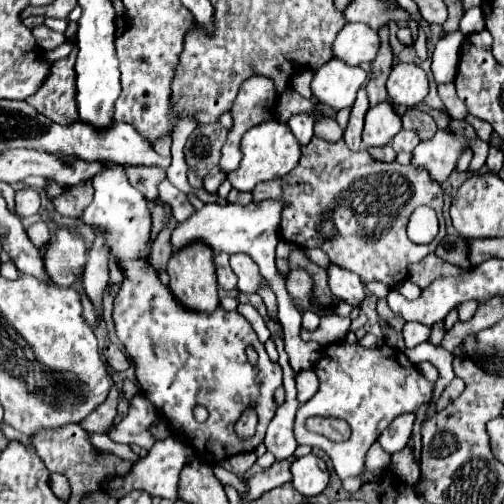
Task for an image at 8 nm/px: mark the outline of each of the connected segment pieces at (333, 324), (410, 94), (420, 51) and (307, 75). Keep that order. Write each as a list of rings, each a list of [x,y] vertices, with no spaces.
[[[328,315],[320,318],[320,324],[316,331],[308,332],[303,327],[300,329],[300,336],[305,341],[315,341],[326,346],[344,336],[350,327],[351,319],[342,318],[337,315]]]
[[[398,63],[392,67],[386,89],[394,105],[414,107],[428,95],[428,77],[414,63]]]
[[[418,27],[418,37],[414,43],[414,48],[416,50],[416,54],[418,58],[420,58],[421,60],[424,60],[426,59],[426,57],[428,57],[426,41],[427,41],[427,37],[425,35],[424,30]]]
[[[298,71],[298,73],[290,79],[290,87],[292,87],[294,91],[298,91],[302,97],[310,99],[310,97],[312,97],[310,81],[312,81],[312,71]]]

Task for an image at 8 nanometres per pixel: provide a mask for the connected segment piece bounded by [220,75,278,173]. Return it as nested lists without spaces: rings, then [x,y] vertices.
[[[254,75],[248,81],[244,81],[244,85],[240,87],[240,91],[232,103],[232,109],[230,109],[234,125],[228,131],[228,139],[224,143],[222,159],[220,159],[220,167],[226,173],[234,171],[240,161],[238,145],[240,145],[242,135],[248,129],[252,129],[254,125],[274,119],[276,101],[278,101],[278,93],[276,93],[274,81],[270,77]]]

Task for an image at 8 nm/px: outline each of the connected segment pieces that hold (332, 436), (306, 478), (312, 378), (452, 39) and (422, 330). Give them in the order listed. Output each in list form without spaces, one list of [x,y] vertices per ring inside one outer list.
[[[310,417],[306,425],[309,430],[324,435],[334,442],[346,441],[351,435],[348,423],[337,418]]]
[[[312,453],[292,463],[292,475],[294,475],[292,479],[294,489],[306,497],[320,495],[322,489],[328,485],[328,477],[330,477],[326,463]]]
[[[312,369],[300,371],[296,375],[296,389],[298,389],[298,401],[306,403],[316,391],[318,391],[318,377]]]
[[[456,31],[456,33],[444,35],[438,41],[438,45],[432,53],[432,75],[438,85],[446,83],[446,81],[454,81],[462,39],[464,39],[464,35],[460,31]]]
[[[406,323],[404,329],[402,329],[402,335],[404,335],[406,349],[410,349],[410,347],[416,347],[418,343],[422,343],[422,341],[428,341],[430,327],[426,327],[422,323]]]

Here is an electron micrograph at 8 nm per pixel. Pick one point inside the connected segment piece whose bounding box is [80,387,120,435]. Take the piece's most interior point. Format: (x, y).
(100, 420)

